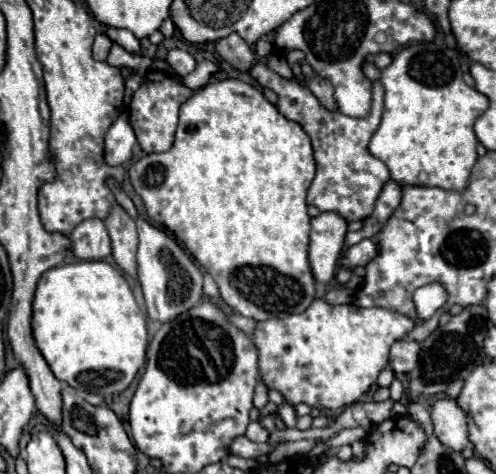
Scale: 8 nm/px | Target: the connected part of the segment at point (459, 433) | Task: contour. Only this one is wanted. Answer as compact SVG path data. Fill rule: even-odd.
M442 398L432 406L432 424L436 438L444 446L462 452L470 444L466 430L466 414L460 410L460 406L456 406L454 400Z

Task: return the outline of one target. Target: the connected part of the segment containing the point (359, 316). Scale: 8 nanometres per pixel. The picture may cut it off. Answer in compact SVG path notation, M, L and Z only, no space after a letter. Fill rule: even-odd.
M316 298L308 310L302 314L290 314L286 318L270 318L256 322L252 340L258 344L260 352L260 378L268 390L278 390L288 404L308 404L312 408L320 406L324 410L342 410L354 404L368 388L376 382L380 370L386 366L388 350L392 342L404 338L412 330L412 320L408 316L396 314L386 308L358 308L352 304L328 304Z

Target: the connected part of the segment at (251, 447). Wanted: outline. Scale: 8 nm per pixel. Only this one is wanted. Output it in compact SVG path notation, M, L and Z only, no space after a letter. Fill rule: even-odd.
M238 436L230 444L230 454L238 456L238 458L258 458L262 454L268 454L270 450L272 450L272 446L268 442L256 444L256 442L250 442L246 436Z

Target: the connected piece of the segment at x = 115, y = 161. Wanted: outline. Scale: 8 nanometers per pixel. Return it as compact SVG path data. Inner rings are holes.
M120 112L120 116L112 122L106 132L106 162L110 166L120 166L132 156L132 148L136 144L136 134L130 126L128 112Z

